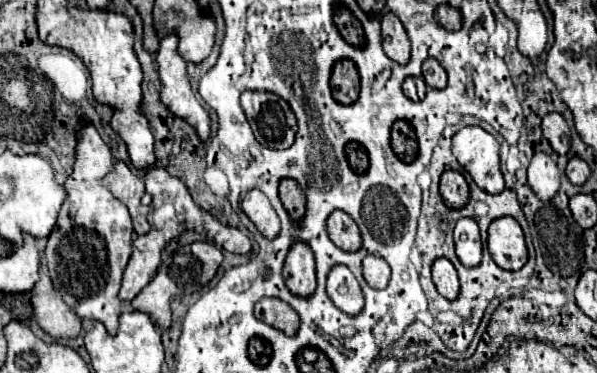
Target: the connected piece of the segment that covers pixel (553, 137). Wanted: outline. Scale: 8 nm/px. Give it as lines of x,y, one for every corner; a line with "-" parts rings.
549,113
543,117
541,127
543,127
543,135
551,143
553,151
557,151
559,155
565,155
571,147
571,135
569,135
569,127
567,127
565,119
559,113

